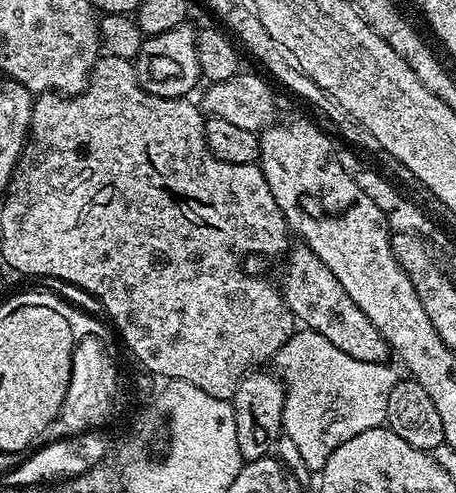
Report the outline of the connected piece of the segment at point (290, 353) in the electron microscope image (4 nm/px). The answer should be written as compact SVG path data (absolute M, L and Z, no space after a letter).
M310 332L309 337L297 341L296 336L289 337L283 347L271 358L274 370L280 373L285 387L283 403L283 419L281 428L288 437L293 449L297 448L299 461L312 471L324 469L329 456L347 439L355 439L355 435L363 435L363 431L382 428L386 424L387 399L391 399L391 391L397 385L399 374L392 369L392 364L376 361L367 364L363 359L351 359L347 351L339 351L331 339L323 339L323 335Z

